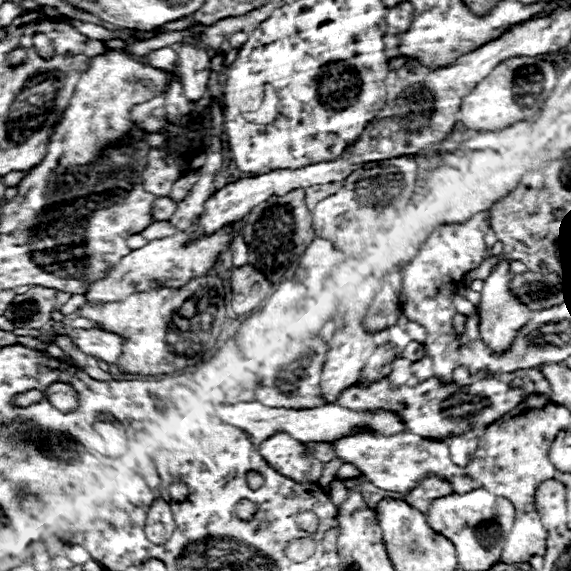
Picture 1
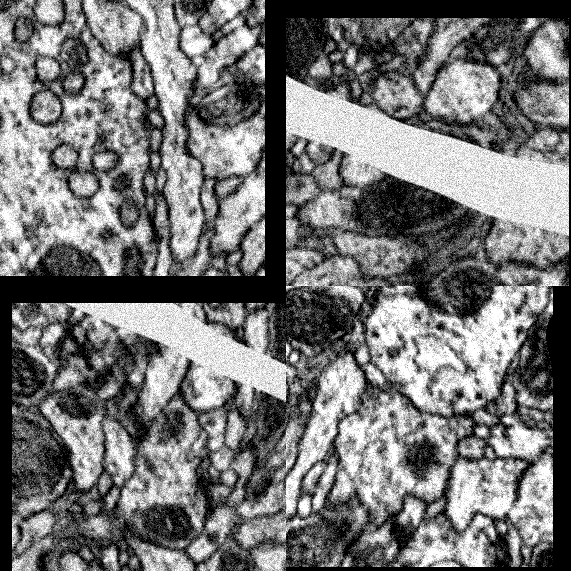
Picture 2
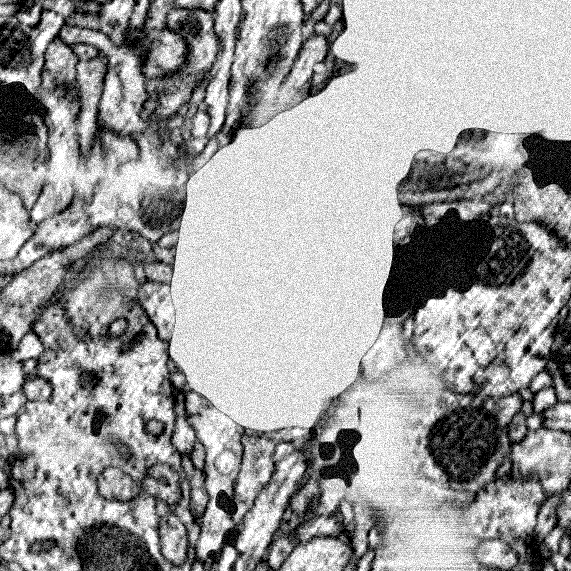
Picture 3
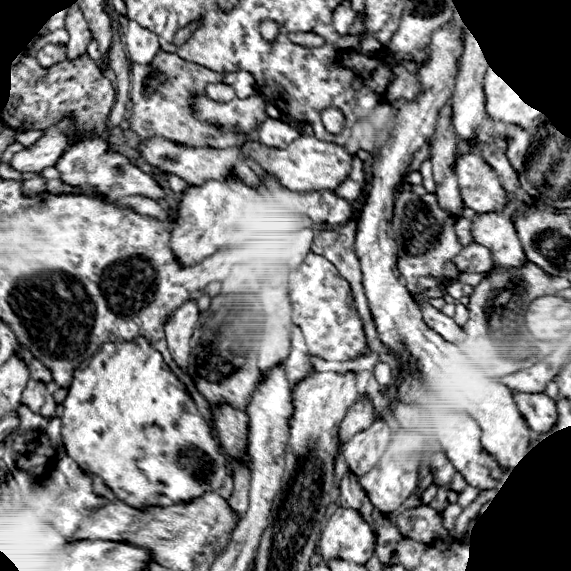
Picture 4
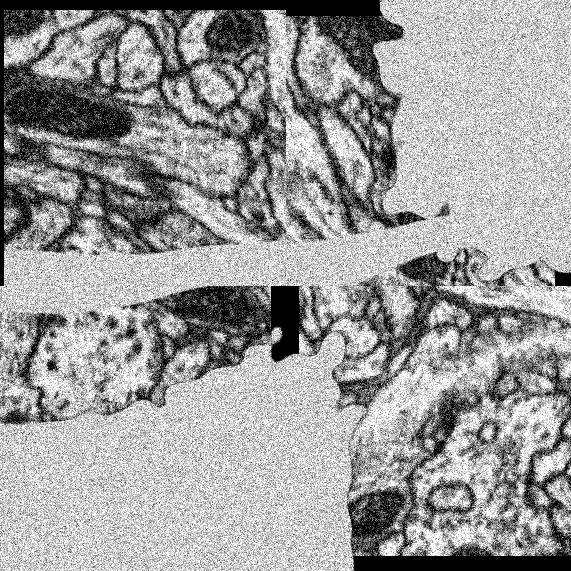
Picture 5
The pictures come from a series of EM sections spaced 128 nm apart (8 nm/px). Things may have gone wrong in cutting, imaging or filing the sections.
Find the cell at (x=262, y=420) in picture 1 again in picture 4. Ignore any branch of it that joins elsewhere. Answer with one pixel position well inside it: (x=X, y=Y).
(x=278, y=135)

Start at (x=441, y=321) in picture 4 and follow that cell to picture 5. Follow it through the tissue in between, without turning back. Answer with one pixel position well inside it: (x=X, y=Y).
(x=354, y=165)

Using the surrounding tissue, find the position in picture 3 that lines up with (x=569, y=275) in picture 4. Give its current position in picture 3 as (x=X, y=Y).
(x=85, y=57)

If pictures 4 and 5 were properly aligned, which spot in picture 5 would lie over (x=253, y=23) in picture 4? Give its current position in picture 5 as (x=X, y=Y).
(x=476, y=453)

